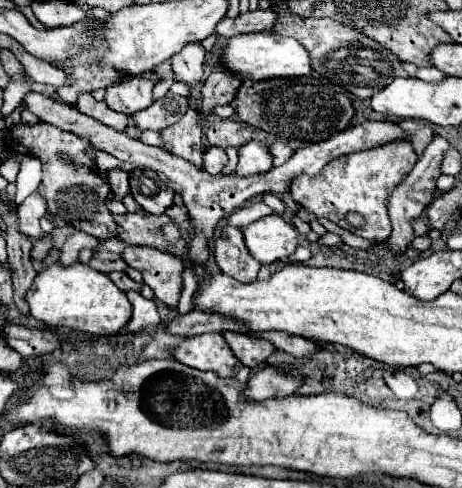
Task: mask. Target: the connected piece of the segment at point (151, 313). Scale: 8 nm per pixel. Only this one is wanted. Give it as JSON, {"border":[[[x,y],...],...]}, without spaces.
{"border":[[[130,290],[126,292],[130,304],[132,304],[132,320],[128,322],[126,326],[126,332],[134,334],[134,332],[140,332],[144,328],[152,328],[152,326],[158,326],[160,324],[160,316],[158,316],[158,310],[156,310],[156,304],[152,300],[146,300],[142,298],[138,292]]]}

